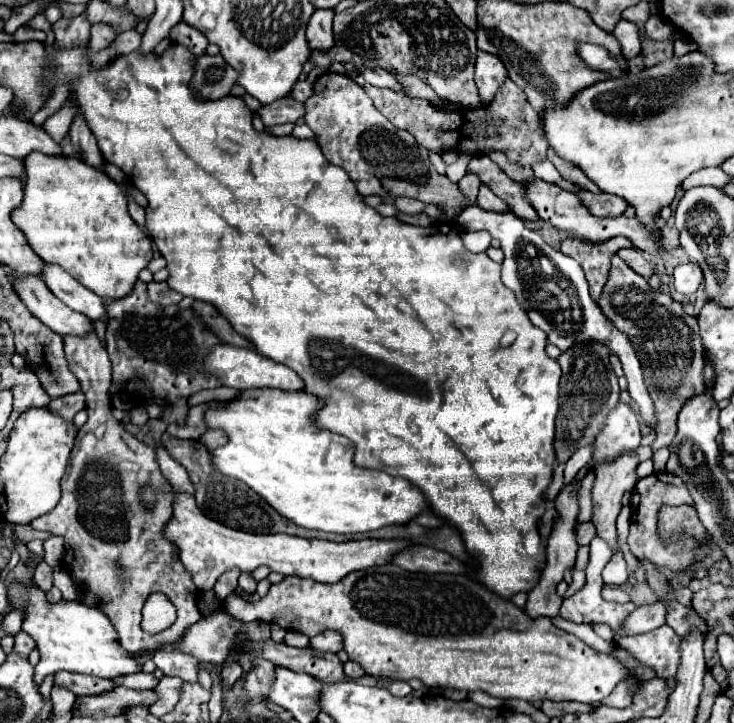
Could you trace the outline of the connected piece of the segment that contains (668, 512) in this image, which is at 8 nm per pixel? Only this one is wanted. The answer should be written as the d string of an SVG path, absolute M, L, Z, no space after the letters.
M692 505L662 507L662 511L658 511L658 535L670 539L678 531L688 533L694 539L704 539L706 529L700 523L696 509Z

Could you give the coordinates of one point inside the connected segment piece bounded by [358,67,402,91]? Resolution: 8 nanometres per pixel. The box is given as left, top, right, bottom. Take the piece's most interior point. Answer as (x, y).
(378, 78)

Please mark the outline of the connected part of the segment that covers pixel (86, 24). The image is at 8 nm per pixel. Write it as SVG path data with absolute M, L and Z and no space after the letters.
M86 11L74 19L58 19L54 25L56 47L86 47L90 39L90 21L86 19Z

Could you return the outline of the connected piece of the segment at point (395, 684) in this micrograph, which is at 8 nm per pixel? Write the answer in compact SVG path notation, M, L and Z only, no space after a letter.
M396 679L396 681L392 681L392 683L388 683L388 687L386 687L392 695L410 695L412 693L412 687L406 683L406 681L400 681L400 679Z

